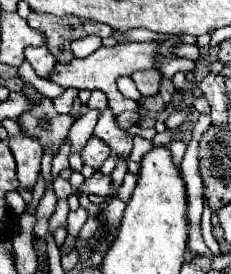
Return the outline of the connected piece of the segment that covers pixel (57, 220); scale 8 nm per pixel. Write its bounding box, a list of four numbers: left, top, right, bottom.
[49,199,69,235]

